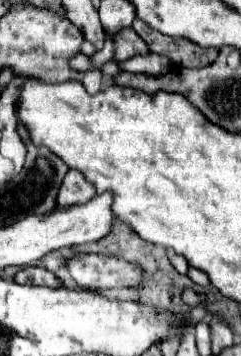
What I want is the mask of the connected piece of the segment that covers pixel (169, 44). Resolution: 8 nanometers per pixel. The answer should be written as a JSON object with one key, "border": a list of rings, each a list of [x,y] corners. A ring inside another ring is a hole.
{"border":[[[157,34],[155,40],[149,42],[149,48],[153,54],[163,54],[183,68],[209,66],[219,54],[219,50],[205,50],[185,38],[167,38],[161,34]]]}

